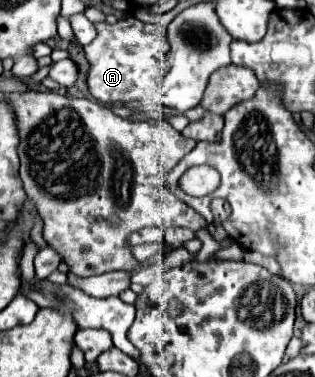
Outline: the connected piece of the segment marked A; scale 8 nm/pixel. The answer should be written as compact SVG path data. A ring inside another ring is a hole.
M134 16L122 18L116 24L98 22L94 26L98 30L98 36L92 44L84 46L86 60L90 62L90 94L104 104L142 100L150 88L162 82L168 70L166 28L158 24L140 22Z

